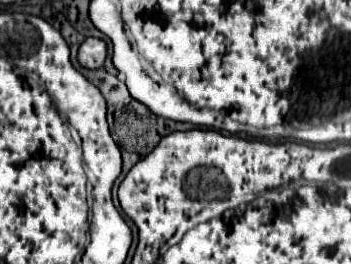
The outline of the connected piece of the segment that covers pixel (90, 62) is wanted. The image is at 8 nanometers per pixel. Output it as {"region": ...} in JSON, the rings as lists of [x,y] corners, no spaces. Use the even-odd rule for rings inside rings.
{"region":[[[87,37],[81,43],[79,53],[77,53],[79,65],[87,67],[87,69],[99,69],[99,67],[103,67],[105,57],[107,57],[107,45],[105,45],[105,41],[95,39],[95,37]]]}

